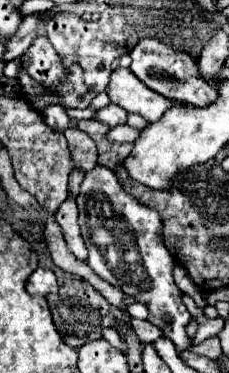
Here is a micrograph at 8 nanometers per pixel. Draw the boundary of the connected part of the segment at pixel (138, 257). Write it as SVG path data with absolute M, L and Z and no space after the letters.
M95 165L85 175L77 195L77 207L81 237L89 251L89 267L101 279L123 289L125 295L147 303L147 321L163 329L165 337L175 343L177 351L187 349L191 341L185 335L185 325L191 321L191 315L181 303L181 291L173 281L175 259L161 237L161 215L147 205L137 203L137 199L121 187L113 169L103 165Z

